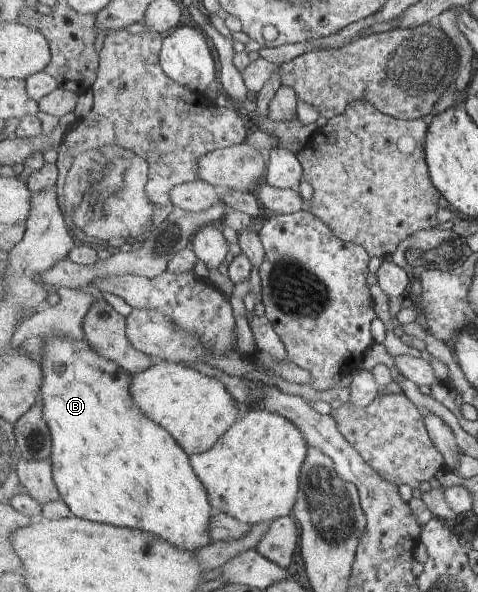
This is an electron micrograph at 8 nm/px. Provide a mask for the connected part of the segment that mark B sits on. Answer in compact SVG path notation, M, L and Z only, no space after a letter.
M58 336L58 338L48 338L44 340L44 346L42 347L42 354L38 357L42 372L42 386L41 396L42 404L44 404L44 418L49 423L51 433L53 434L53 449L51 462L53 464L53 476L62 494L62 501L66 502L70 506L72 513L78 518L84 518L84 520L90 520L98 523L104 523L108 525L114 525L119 527L134 528L136 530L144 530L144 532L150 532L168 540L172 546L180 548L180 550L198 550L204 546L208 546L212 541L210 538L210 522L212 522L212 516L215 512L212 502L210 502L209 491L206 490L206 486L198 478L196 471L194 470L193 463L191 462L191 456L174 440L174 436L170 434L164 426L160 426L158 422L150 420L134 402L132 394L130 394L130 384L132 384L133 375L130 372L126 372L124 368L120 368L116 362L104 358L102 354L98 354L94 348L90 347L90 344L86 340L78 342L78 340L72 340L72 338L66 338L66 336Z

